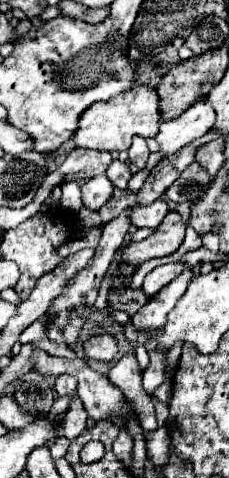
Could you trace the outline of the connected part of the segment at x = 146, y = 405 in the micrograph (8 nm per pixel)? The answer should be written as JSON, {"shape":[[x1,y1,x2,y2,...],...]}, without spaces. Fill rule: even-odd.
{"shape":[[131,352,123,354,123,358,109,370,109,380,121,388,127,400,135,404,135,412,141,420,141,426,145,430,155,430,157,416,153,408,153,398,141,386,141,368]]}

